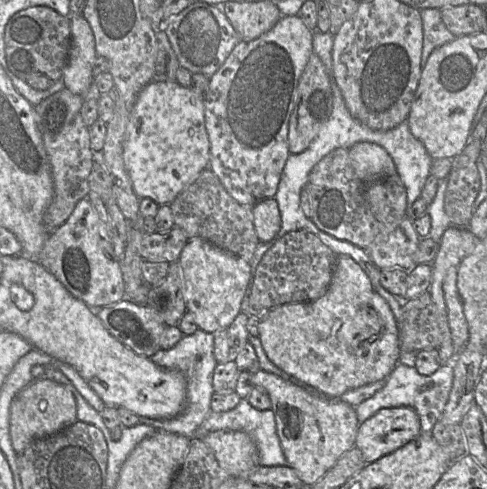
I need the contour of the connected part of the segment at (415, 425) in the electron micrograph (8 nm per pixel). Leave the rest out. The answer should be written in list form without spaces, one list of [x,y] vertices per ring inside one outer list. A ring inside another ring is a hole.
[[[411,407],[383,408],[360,424],[355,447],[359,448],[366,463],[372,463],[417,438],[421,431],[420,419]]]

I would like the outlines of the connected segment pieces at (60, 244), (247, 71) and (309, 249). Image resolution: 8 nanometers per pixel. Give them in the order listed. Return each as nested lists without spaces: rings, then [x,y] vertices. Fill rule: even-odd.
[[[87,197],[77,203],[60,227],[49,232],[36,260],[88,307],[109,306],[125,298],[121,265],[114,254],[110,234]]]
[[[298,15],[283,16],[268,32],[251,41],[240,40],[222,66],[209,79],[204,94],[205,126],[210,142],[209,167],[229,195],[241,205],[274,198],[281,173],[290,154],[289,121],[293,112],[301,74],[313,53],[313,31]]]
[[[303,229],[287,232],[264,253],[258,263],[249,297],[248,312],[258,320],[262,320],[271,309],[279,305],[316,300],[330,285],[336,258],[337,255],[315,234]]]

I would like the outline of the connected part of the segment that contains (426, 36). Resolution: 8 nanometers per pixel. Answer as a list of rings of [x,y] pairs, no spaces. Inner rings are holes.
[[[426,8],[420,10],[423,24],[423,48],[421,56],[421,69],[424,68],[430,54],[438,47],[453,41],[456,36],[452,34],[441,18],[441,10]]]

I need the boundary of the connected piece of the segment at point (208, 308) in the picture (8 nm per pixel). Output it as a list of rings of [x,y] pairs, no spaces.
[[[202,238],[189,239],[178,262],[186,309],[193,315],[198,328],[207,333],[227,329],[241,312],[250,277],[250,263]]]

